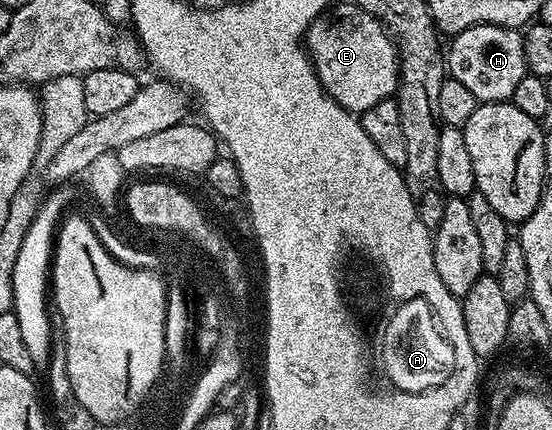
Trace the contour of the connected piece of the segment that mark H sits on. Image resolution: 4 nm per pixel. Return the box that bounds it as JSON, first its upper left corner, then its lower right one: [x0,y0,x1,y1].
[445,23,529,103]

